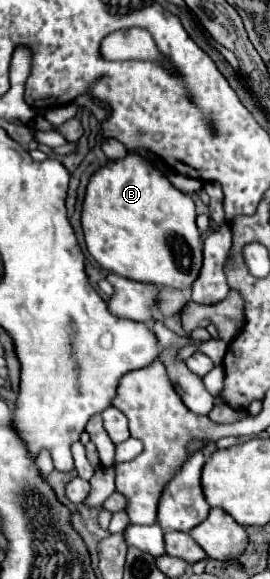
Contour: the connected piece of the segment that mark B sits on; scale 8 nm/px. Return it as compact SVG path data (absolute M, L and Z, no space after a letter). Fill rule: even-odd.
M129 154L91 176L81 224L89 254L107 272L177 290L193 286L199 276L203 248L195 224L195 204L143 156Z

